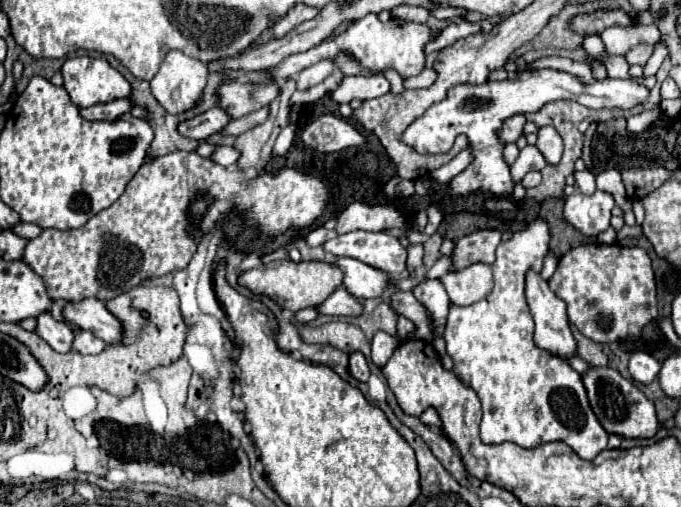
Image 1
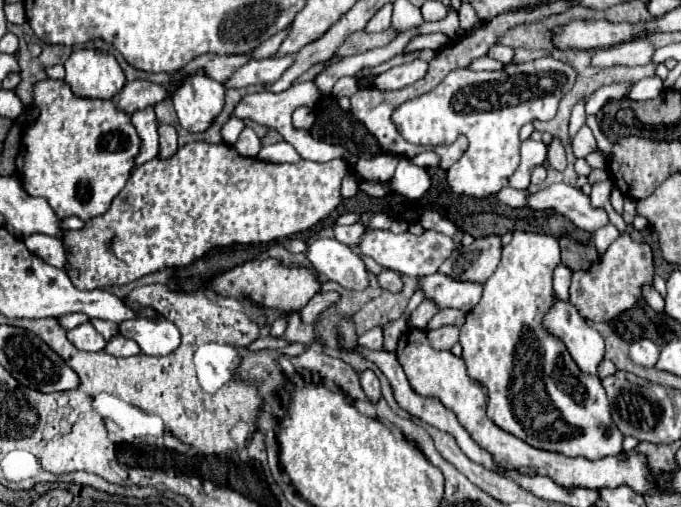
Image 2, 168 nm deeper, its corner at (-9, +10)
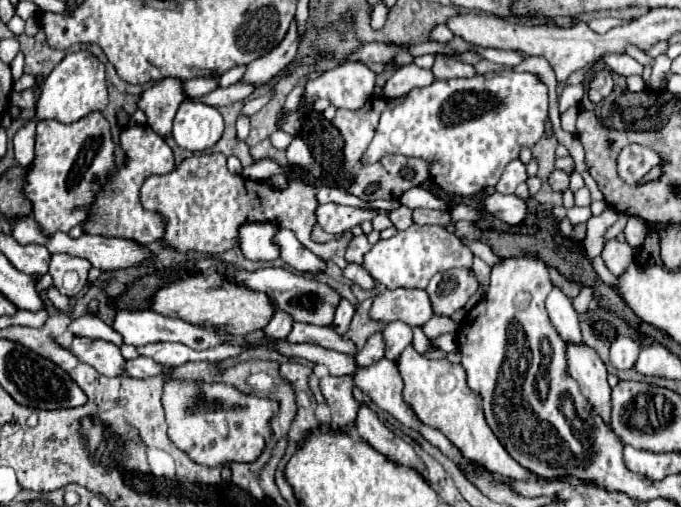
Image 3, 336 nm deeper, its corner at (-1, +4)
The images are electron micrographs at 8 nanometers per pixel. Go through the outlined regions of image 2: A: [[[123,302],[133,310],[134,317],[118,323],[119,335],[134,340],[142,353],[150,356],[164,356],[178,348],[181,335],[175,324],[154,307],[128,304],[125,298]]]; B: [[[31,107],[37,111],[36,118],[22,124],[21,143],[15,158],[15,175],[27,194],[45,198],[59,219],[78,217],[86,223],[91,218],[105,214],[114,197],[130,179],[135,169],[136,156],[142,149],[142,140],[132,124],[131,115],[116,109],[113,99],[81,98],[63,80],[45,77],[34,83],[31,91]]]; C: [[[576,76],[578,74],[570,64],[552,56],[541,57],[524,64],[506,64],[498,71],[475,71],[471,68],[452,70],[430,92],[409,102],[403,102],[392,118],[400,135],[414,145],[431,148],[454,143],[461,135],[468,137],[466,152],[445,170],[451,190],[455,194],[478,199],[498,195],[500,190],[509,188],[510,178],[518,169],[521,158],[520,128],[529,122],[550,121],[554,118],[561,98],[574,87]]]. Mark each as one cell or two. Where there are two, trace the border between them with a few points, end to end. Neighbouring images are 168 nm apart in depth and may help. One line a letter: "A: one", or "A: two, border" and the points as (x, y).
A: one
B: one
C: one

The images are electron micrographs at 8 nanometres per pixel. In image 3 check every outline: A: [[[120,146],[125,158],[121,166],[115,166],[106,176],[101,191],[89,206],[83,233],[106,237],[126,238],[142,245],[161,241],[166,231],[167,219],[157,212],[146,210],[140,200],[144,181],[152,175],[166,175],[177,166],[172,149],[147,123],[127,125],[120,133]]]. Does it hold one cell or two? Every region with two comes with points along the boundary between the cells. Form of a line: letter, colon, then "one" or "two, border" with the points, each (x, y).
A: one

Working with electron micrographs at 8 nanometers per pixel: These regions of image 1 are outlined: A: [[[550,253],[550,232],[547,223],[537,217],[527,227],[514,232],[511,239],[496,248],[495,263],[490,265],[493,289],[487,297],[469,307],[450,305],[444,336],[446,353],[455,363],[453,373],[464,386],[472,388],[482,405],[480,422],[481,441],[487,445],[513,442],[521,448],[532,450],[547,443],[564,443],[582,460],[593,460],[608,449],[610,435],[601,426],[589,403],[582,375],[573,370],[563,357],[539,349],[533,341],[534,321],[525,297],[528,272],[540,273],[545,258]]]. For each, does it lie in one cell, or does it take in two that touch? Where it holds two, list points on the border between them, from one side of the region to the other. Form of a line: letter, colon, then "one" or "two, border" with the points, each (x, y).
A: one

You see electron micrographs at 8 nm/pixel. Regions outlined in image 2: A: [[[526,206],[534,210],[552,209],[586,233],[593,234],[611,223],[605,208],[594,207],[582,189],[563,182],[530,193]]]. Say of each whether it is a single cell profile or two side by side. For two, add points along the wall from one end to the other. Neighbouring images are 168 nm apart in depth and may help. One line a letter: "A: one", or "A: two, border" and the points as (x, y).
A: one

